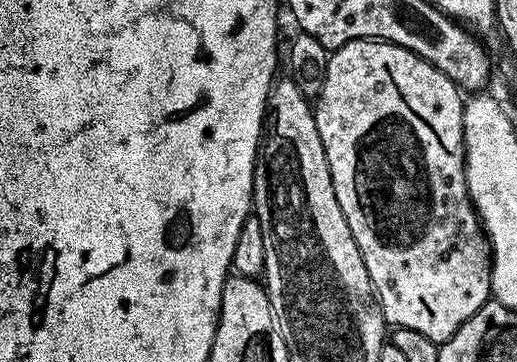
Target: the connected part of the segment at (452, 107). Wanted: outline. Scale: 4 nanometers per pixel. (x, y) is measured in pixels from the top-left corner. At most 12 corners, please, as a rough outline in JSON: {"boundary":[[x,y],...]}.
{"boundary":[[351,40],[314,99],[385,320],[492,290],[461,88]]}

